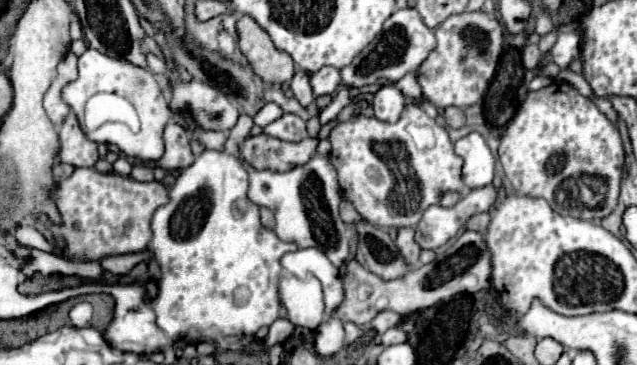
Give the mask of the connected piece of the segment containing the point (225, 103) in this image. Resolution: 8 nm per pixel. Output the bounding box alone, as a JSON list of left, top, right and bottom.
[170,81,238,131]

